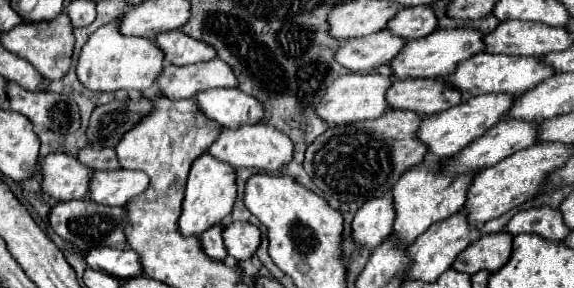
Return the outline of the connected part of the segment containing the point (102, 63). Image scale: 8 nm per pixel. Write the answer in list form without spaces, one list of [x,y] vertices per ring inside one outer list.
[[[117,21],[97,29],[83,45],[77,59],[77,79],[91,91],[145,91],[161,75],[163,53],[153,41],[143,37],[125,37],[119,33]]]

